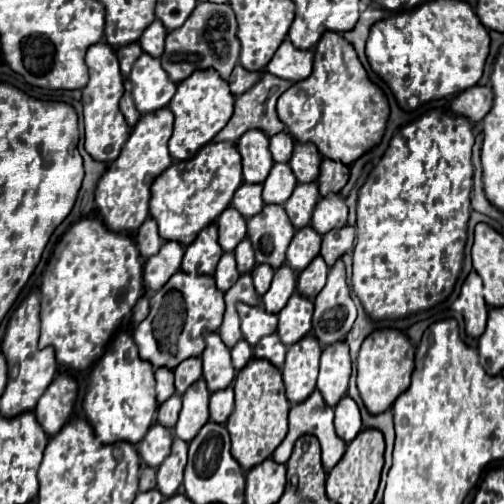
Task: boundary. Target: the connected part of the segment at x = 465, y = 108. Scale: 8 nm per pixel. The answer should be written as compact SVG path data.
M474 85L474 87L462 91L460 95L456 95L452 99L452 103L450 103L450 109L456 115L462 115L462 117L478 123L492 109L492 101L494 101L492 87L488 87L488 85L484 85L484 87L482 85Z

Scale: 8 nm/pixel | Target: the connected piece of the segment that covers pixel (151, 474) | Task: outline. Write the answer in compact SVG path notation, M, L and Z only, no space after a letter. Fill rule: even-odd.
M144 465L140 471L140 491L150 491L156 487L156 469Z

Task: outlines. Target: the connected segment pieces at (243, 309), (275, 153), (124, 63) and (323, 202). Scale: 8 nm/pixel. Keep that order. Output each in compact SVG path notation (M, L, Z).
M238 303L238 315L242 319L242 335L244 339L254 347L262 337L272 335L278 325L278 317L274 313L268 313L264 307L250 307L244 303Z
M286 131L270 137L270 153L276 163L288 163L292 149L294 149L294 139Z
M130 43L130 45L126 45L126 47L116 49L116 55L118 55L118 61L120 61L120 71L122 71L122 75L128 77L134 61L138 59L138 55L142 55L142 47L140 47L138 43Z
M330 193L328 197L322 197L314 209L312 215L312 227L324 235L330 229L336 227L344 227L346 225L346 217L348 217L348 207L344 203L344 199L336 193Z

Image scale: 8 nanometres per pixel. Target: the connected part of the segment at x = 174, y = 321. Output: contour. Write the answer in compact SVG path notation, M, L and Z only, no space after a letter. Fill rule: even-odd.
M178 271L170 281L150 299L150 315L136 327L134 341L140 357L152 363L154 369L178 367L184 359L200 357L206 343L204 333L216 331L224 315L224 295L210 275L190 275Z

